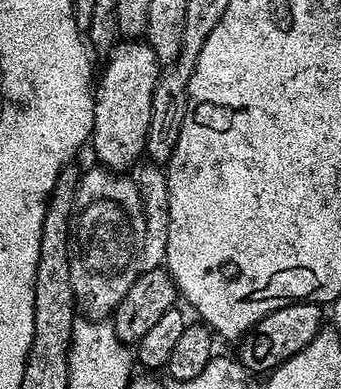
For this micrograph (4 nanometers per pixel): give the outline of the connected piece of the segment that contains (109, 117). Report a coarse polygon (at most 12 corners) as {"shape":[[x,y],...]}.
{"shape":[[118,41],[94,91],[92,144],[119,173],[146,150],[160,74],[145,41]]}

